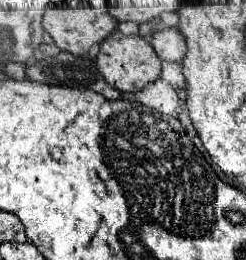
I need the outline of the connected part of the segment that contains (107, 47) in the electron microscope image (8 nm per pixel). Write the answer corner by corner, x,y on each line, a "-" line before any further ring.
115,30
101,42
101,50
97,56
97,70
107,80
107,84
117,88
119,92
137,92
145,88
149,82
159,78
161,60
155,54
153,46
145,42
141,36
125,36
119,30

